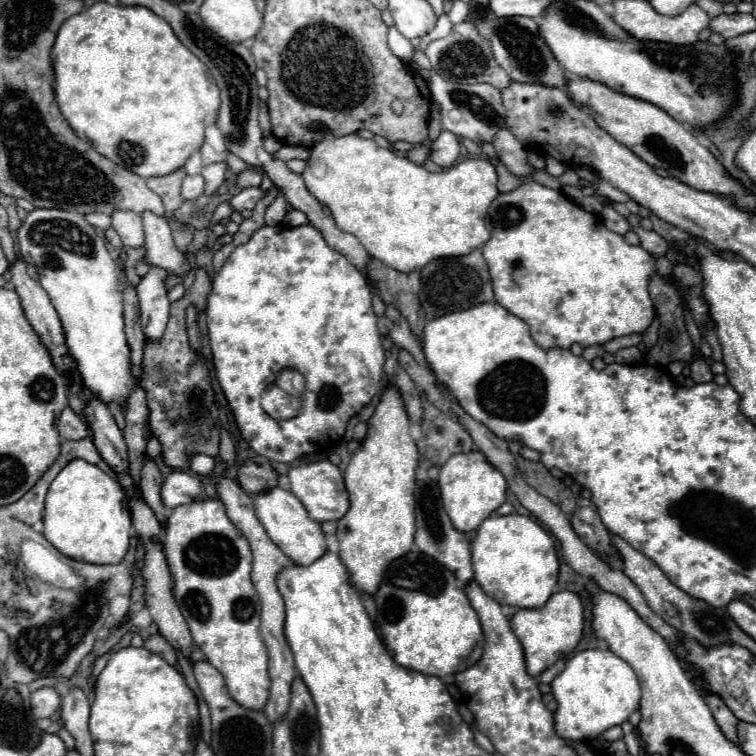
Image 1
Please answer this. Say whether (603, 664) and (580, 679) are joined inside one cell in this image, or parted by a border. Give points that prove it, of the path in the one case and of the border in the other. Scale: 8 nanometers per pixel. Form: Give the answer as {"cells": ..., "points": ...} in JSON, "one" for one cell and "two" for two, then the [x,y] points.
{"cells":"one","points":[[603,673]]}

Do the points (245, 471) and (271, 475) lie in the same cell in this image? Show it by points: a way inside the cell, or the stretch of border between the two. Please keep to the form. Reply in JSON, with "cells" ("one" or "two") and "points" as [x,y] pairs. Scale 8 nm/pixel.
{"cells":"one","points":[[258,473]]}

